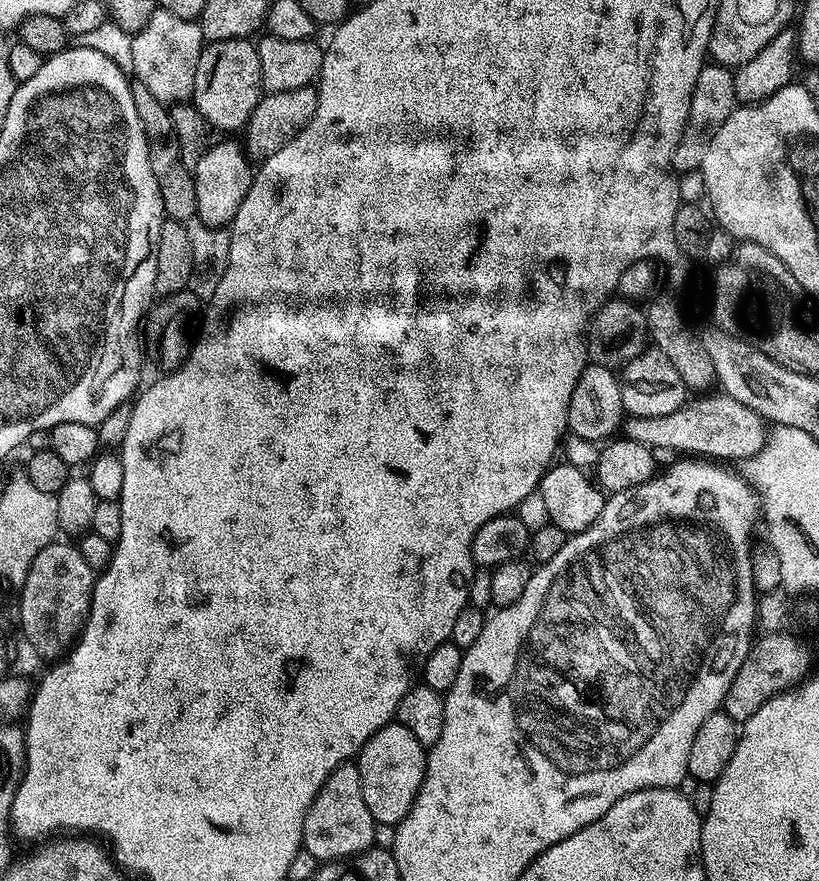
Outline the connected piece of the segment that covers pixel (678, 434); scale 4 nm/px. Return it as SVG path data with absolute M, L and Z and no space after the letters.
M704 394L699 398L689 399L678 410L674 410L674 414L634 416L625 419L622 424L623 431L628 431L625 432L627 439L653 450L669 448L672 452L680 452L676 454L695 454L697 457L711 458L716 462L746 462L764 444L765 419L730 396L712 395Z

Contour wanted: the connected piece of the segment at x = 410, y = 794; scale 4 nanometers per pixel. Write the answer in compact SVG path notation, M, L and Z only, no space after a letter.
M393 722L382 726L376 731L370 739L360 747L358 753L358 767L360 770L360 781L362 782L362 798L366 798L366 810L370 810L370 814L376 819L377 824L391 824L393 826L399 824L402 818L406 818L406 814L412 809L412 803L416 800L416 796L420 793L420 787L424 784L424 777L430 768L430 756L426 753L425 745L418 742L418 738L414 738L414 734L410 734L410 730L406 730L406 726L402 726L399 722Z

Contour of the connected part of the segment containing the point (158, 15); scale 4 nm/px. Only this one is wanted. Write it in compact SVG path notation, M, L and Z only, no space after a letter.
M163 10L153 12L150 22L146 22L146 26L142 26L142 30L132 36L132 72L137 76L135 79L163 104L171 106L191 101L194 74L198 70L198 58L205 43L196 20L178 18L178 14Z

